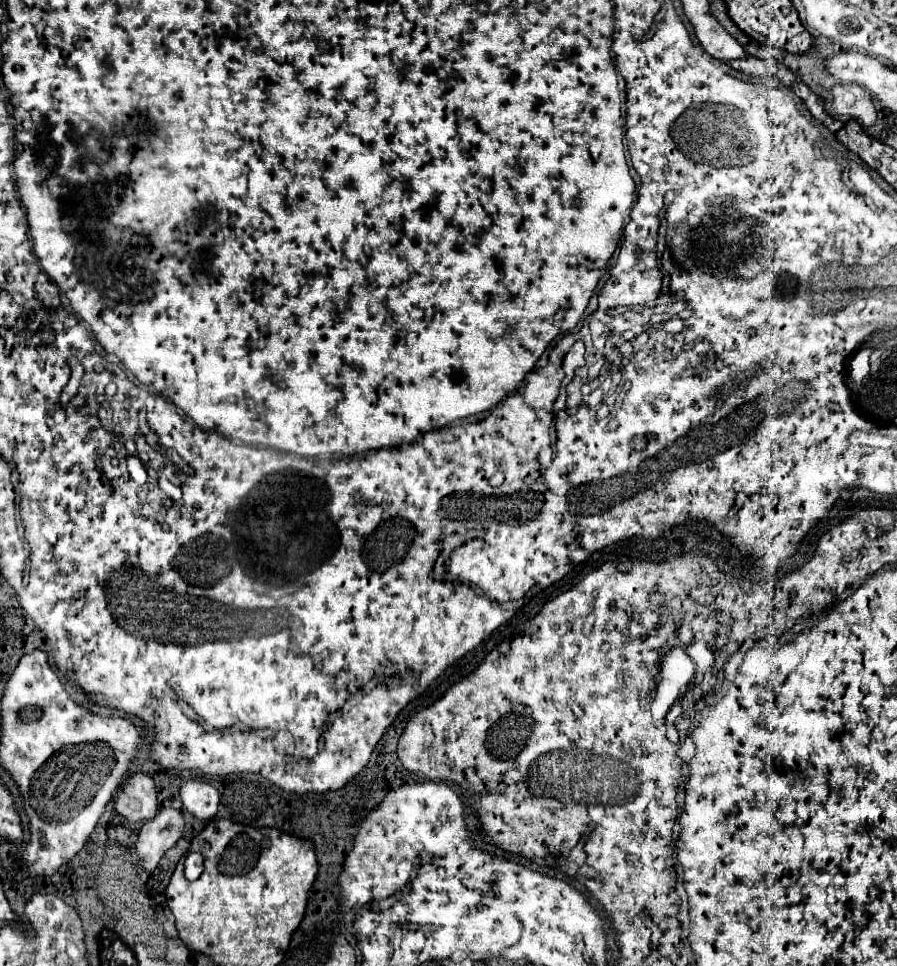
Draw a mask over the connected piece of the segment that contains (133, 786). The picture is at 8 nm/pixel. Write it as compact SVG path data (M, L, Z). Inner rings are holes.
M137 773L129 781L125 781L121 795L115 799L115 811L131 821L153 819L157 815L153 779L145 773Z

